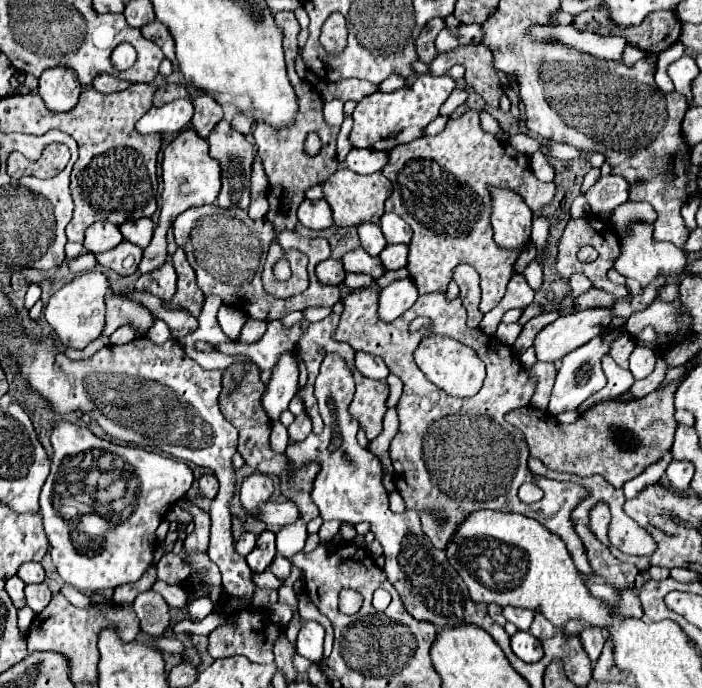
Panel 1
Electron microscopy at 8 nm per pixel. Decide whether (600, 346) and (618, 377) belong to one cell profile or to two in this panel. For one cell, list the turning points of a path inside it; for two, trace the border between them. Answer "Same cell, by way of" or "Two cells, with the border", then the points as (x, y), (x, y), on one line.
Two cells, with the border (579, 411), (579, 407), (587, 399), (590, 399), (597, 391), (606, 387), (607, 378), (602, 368), (602, 358), (609, 355)

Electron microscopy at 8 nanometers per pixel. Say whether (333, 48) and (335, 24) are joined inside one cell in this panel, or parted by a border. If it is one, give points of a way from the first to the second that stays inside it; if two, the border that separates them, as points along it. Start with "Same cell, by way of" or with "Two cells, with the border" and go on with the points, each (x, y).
Same cell, by way of (326, 41)

